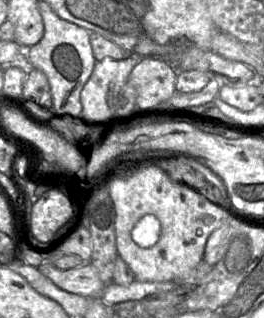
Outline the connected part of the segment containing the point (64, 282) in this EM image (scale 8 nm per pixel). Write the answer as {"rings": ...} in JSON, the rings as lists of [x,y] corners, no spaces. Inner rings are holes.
{"rings":[[[45,256],[45,261],[37,268],[56,286],[70,293],[87,298],[98,298],[105,288],[105,284],[90,262],[86,262],[77,268],[61,270],[48,261],[48,257]]]}

